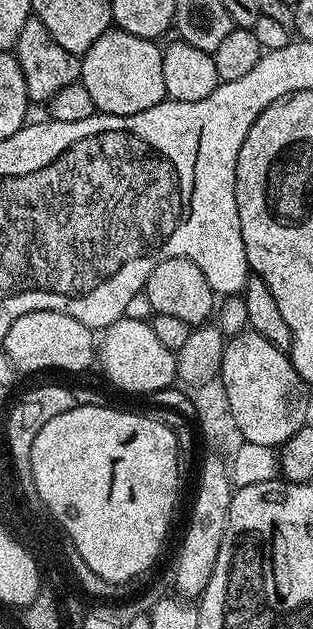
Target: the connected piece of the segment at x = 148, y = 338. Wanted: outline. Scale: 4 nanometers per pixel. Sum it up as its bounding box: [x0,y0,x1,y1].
[100,319,176,397]

